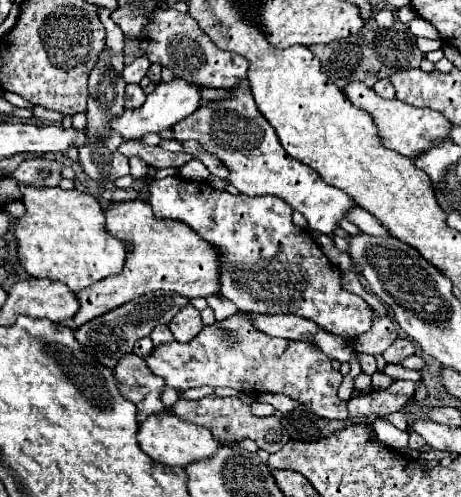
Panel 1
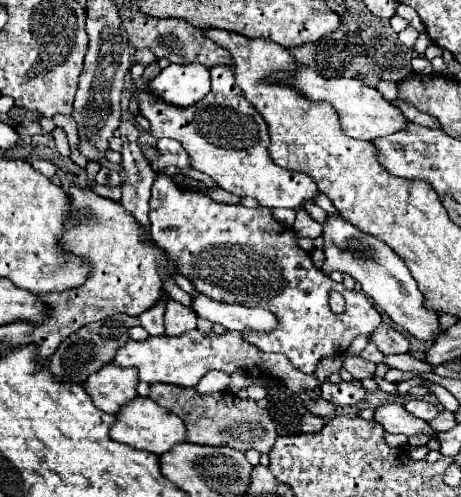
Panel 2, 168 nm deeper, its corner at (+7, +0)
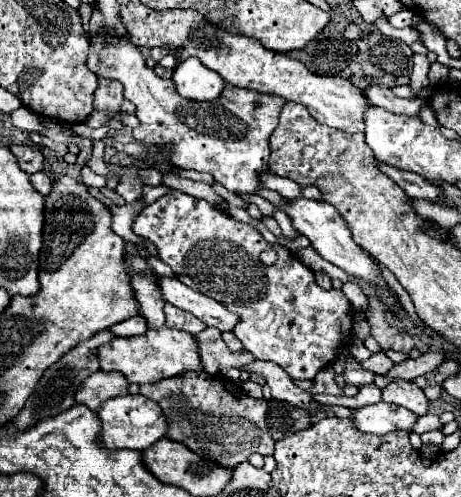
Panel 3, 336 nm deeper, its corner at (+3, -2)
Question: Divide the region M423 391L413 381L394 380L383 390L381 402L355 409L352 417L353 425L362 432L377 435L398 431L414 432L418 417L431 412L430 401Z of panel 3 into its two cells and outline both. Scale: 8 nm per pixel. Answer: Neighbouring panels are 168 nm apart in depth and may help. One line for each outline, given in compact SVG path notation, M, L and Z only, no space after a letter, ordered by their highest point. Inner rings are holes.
M394 380L383 390L382 402L407 408L417 417L425 416L431 412L431 409L430 401L423 391L413 381Z
M382 401L355 409L352 417L355 428L377 435L398 431L414 432L417 420L417 415L413 415L407 408Z

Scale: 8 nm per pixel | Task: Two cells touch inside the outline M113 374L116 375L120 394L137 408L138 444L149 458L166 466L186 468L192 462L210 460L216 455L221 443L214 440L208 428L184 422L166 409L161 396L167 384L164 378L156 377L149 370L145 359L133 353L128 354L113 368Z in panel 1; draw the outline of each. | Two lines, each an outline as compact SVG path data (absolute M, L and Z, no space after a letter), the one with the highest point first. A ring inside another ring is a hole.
M128 354L113 368L120 394L137 408L137 422L142 423L151 414L167 411L162 401L162 393L167 385L164 378L156 377L145 359L136 354Z
M170 410L151 414L144 422L139 423L137 439L140 449L148 454L149 458L153 458L160 464L179 468L186 468L188 464L199 460L210 460L221 446L221 443L214 440L208 428L184 422Z

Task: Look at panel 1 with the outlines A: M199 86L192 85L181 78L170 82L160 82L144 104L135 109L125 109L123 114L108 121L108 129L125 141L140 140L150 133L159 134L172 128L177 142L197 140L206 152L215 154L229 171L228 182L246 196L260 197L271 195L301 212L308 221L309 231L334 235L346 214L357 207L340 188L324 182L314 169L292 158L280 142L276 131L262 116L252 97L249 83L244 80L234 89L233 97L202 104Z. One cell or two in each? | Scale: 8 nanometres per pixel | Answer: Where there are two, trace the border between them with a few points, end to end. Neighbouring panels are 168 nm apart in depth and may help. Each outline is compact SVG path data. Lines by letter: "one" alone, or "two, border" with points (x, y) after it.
A: two, border (202, 104), (186, 117), (171, 127)

